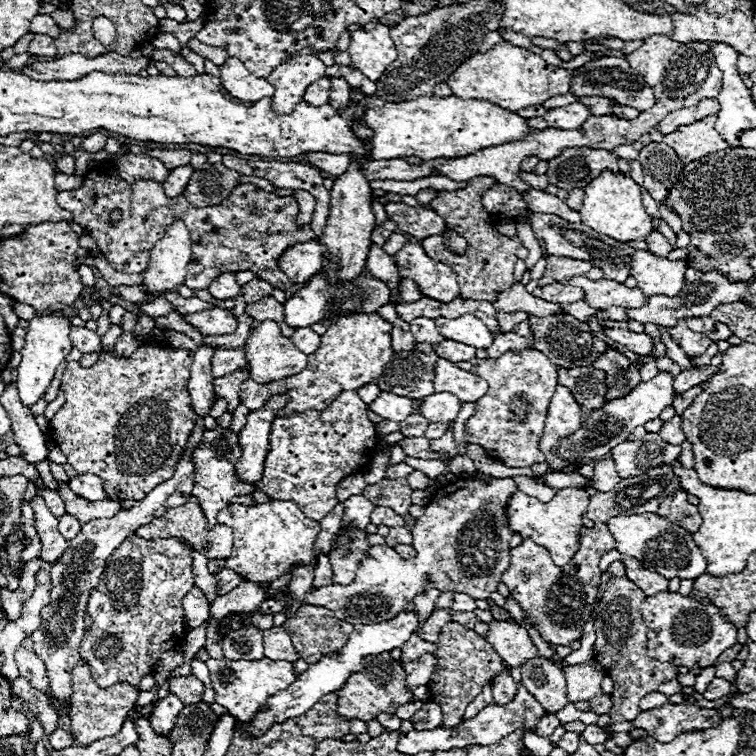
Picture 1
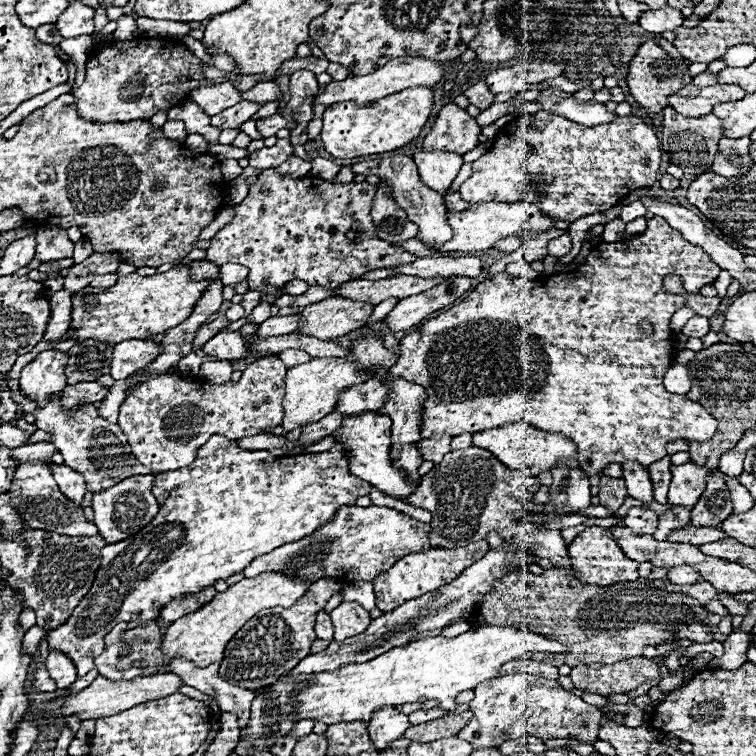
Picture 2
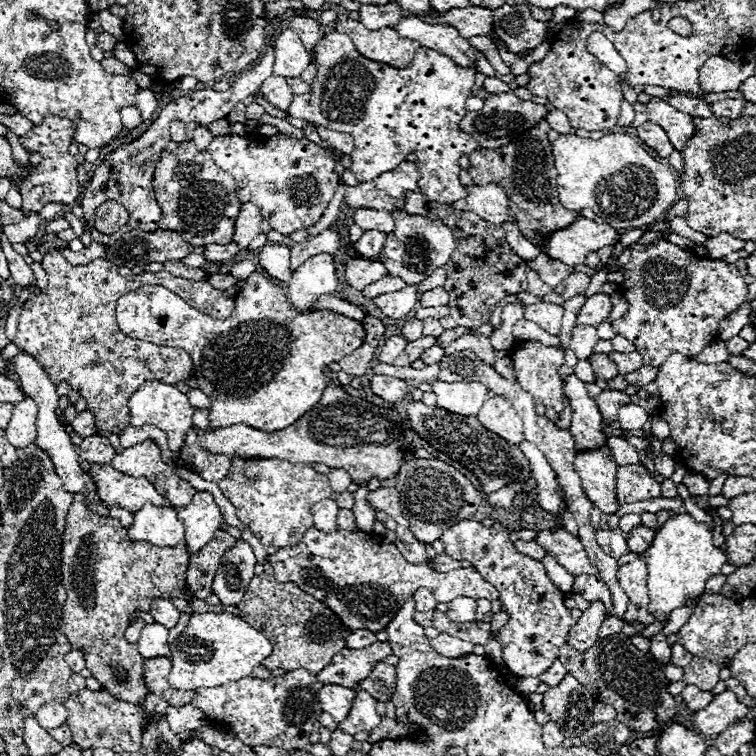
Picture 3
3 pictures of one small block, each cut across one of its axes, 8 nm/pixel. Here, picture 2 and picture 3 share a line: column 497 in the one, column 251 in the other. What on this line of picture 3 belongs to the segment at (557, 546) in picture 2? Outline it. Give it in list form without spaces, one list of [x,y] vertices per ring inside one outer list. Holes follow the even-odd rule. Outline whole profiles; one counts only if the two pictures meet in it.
[[[234,458],[230,474],[218,482],[218,488],[232,502],[244,526],[254,532],[262,546],[268,546],[264,548],[268,554],[276,554],[286,546],[296,546],[314,524],[310,506],[332,494],[326,474],[312,470],[310,464],[290,464],[278,458]]]

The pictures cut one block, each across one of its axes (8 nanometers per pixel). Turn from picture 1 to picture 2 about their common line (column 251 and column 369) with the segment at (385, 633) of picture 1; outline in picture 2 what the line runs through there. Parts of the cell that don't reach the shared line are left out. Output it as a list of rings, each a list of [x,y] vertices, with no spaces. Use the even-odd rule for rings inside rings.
[[[384,706],[374,714],[374,718],[368,722],[368,732],[376,748],[384,750],[388,748],[394,740],[404,736],[406,728],[410,726],[408,716],[402,712],[396,712],[394,706]]]

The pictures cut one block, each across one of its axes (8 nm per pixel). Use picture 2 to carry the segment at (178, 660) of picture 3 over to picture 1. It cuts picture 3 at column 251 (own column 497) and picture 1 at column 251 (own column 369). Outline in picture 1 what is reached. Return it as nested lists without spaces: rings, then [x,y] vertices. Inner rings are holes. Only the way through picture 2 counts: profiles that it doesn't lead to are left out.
[[[208,658],[206,666],[210,670],[210,680],[212,680],[212,686],[216,692],[216,702],[242,722],[254,720],[254,716],[266,704],[268,696],[274,696],[278,690],[286,690],[296,680],[294,662],[286,662],[286,660],[274,662],[270,658],[262,658],[262,660],[226,660],[226,658],[214,660],[214,658]]]

